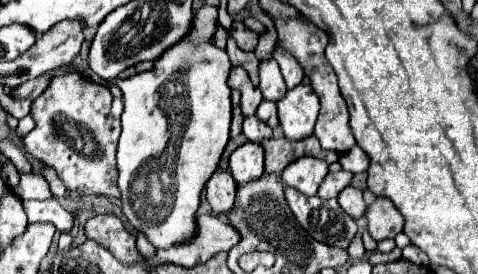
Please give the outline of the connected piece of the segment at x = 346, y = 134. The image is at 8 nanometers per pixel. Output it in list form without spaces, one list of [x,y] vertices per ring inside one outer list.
[[[273,19],[273,25],[279,35],[279,45],[283,49],[287,49],[303,65],[305,75],[311,79],[311,87],[315,89],[315,93],[321,99],[321,111],[319,111],[317,125],[315,125],[315,137],[319,139],[321,147],[337,151],[337,153],[349,151],[355,145],[355,137],[349,127],[349,113],[347,113],[345,99],[339,93],[335,71],[331,69],[329,61],[325,59],[327,33],[323,33],[319,27],[315,27],[307,21],[301,21],[301,19]]]

